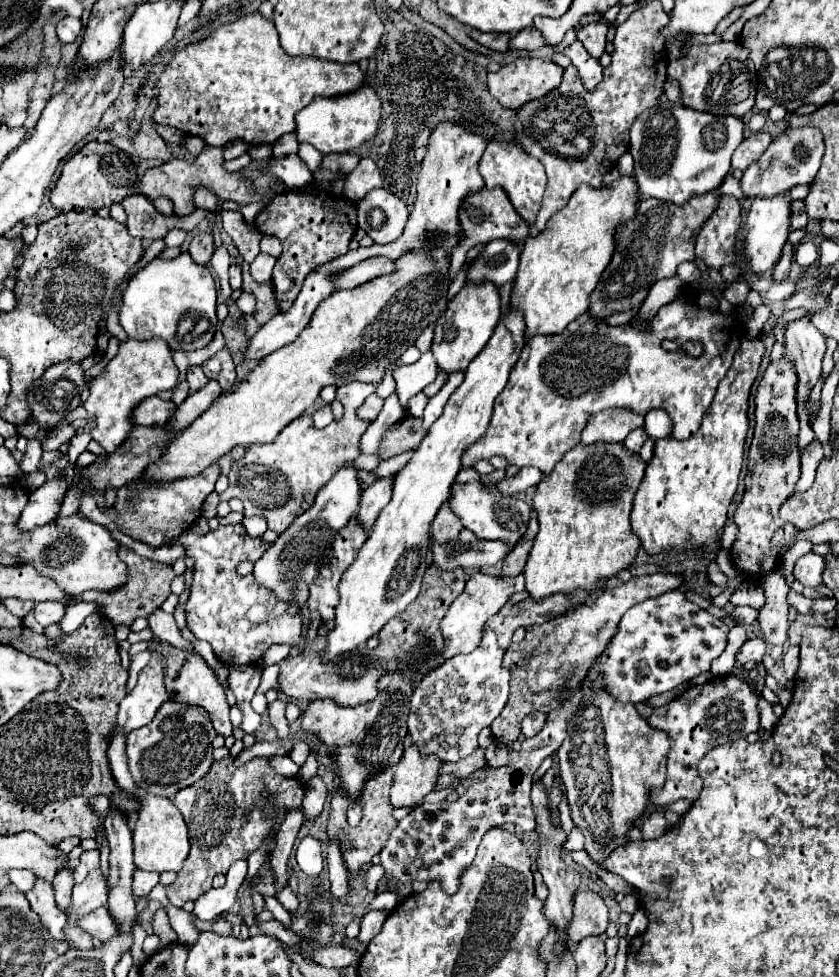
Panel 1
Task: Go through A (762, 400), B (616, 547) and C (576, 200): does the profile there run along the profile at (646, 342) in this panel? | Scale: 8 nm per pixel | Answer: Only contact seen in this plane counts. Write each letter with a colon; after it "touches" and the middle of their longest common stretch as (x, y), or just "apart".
A: apart
B: touches (562, 457)
C: touches (559, 332)

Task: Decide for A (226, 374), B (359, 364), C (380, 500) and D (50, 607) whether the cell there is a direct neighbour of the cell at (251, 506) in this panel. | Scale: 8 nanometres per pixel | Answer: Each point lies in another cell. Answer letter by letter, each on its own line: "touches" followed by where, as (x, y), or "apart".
A: apart
B: touches (277, 434)
C: apart
D: apart

